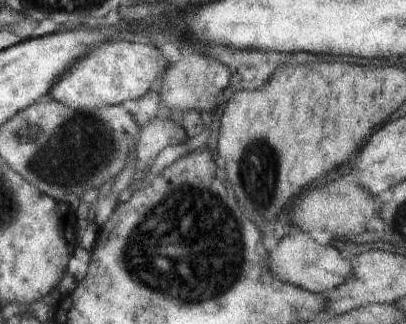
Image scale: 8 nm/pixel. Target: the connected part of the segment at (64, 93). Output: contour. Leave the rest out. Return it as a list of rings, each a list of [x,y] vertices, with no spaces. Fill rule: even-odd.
[[[108,39],[67,72],[49,95],[77,110],[118,106],[128,99],[139,100],[151,89],[158,88],[169,65],[164,54],[150,43]]]

